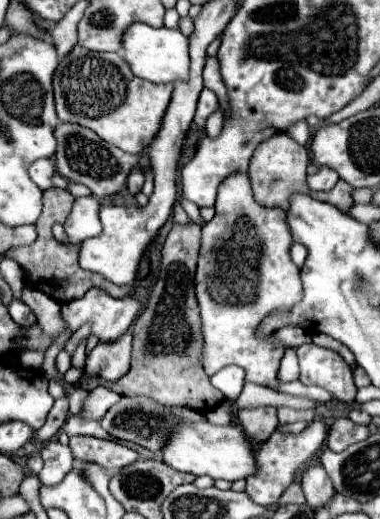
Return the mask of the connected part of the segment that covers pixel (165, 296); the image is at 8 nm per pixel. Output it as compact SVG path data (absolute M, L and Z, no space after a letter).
M178 225L166 237L162 247L162 269L148 289L148 301L138 315L138 347L134 347L128 381L106 383L118 395L144 395L162 405L184 405L204 413L220 405L220 391L212 387L202 369L202 333L198 303L194 295L194 271L200 249L200 225Z

